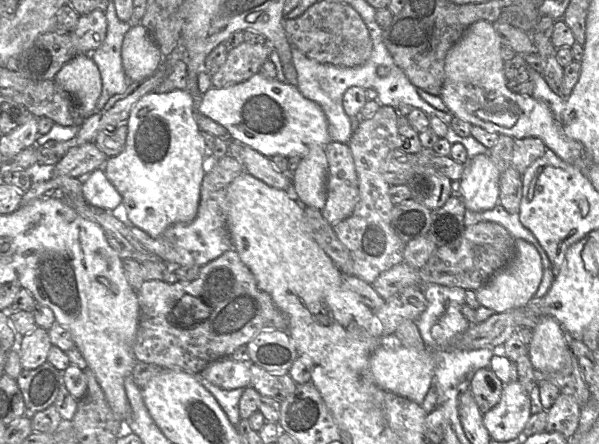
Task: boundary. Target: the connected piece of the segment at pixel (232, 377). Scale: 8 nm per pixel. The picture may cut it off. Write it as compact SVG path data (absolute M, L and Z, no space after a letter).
M230 357L210 363L199 378L204 378L219 388L233 390L251 386L250 362L234 361Z

